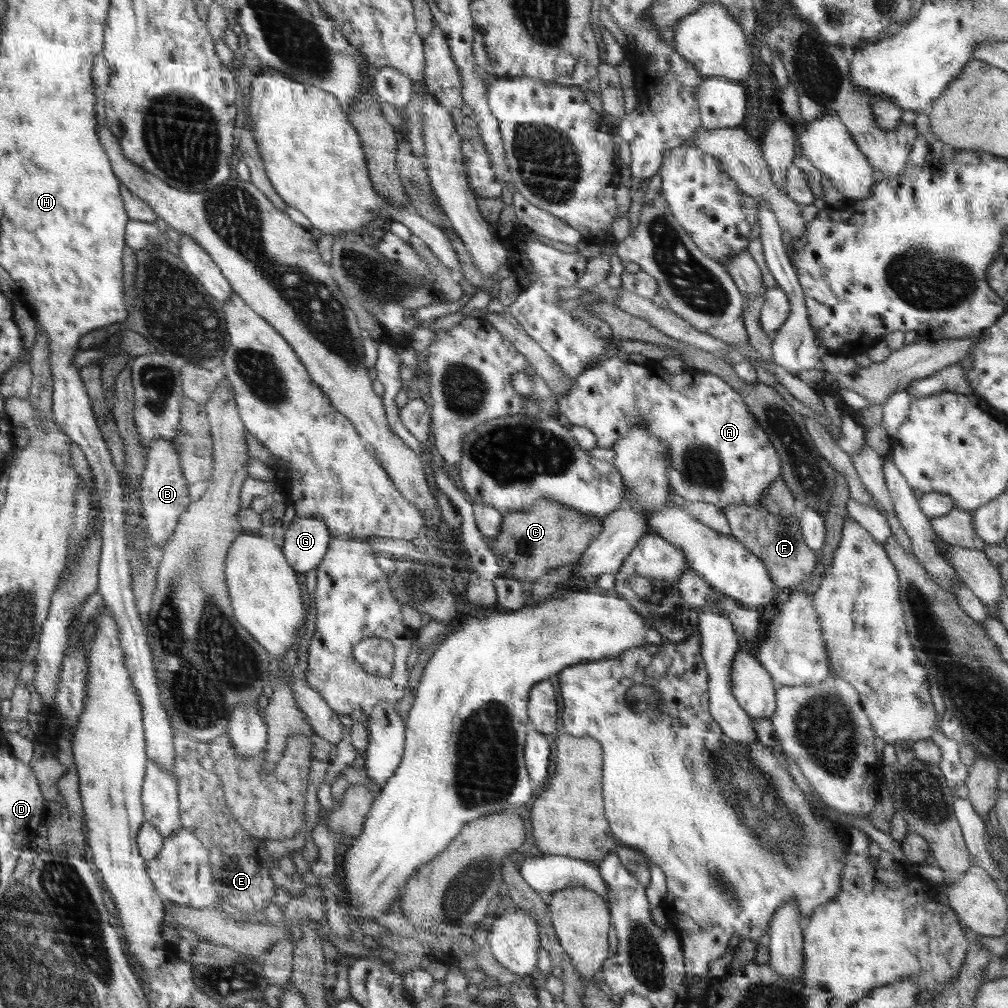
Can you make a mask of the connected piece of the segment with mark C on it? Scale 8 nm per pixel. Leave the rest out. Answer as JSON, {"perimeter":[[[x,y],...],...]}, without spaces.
{"perimeter":[[[539,498],[533,508],[528,512],[505,513],[498,537],[488,542],[499,560],[502,574],[520,581],[525,588],[554,568],[576,564],[604,529],[602,518],[582,514],[572,506],[549,498]]]}

